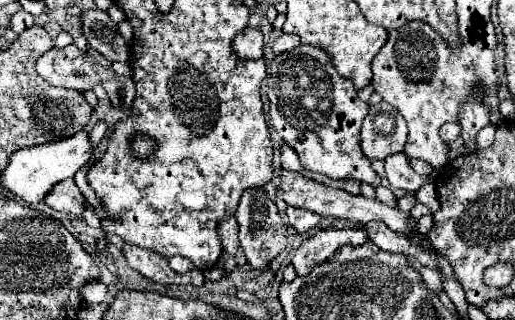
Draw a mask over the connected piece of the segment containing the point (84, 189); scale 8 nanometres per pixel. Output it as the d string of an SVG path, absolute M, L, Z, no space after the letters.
M89 161L87 163L87 167L83 169L81 167L81 171L77 171L75 173L75 183L77 183L77 187L81 189L81 193L85 195L85 199L95 207L95 211L97 211L97 217L101 217L103 219L103 215L101 215L101 205L99 205L99 199L97 199L97 195L93 195L93 191L91 191L91 187L89 187L89 183L87 183L87 173L89 173L89 169L95 165L97 161Z

